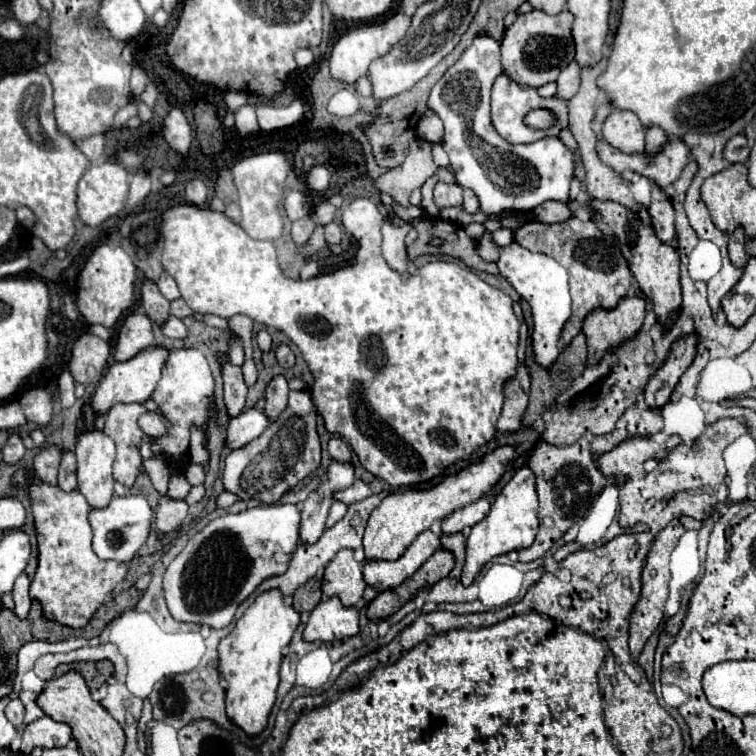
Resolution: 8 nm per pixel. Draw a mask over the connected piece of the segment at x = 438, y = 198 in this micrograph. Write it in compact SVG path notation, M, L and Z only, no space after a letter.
M437 182L433 190L433 200L439 208L445 206L461 206L463 204L463 188L457 184L445 184Z

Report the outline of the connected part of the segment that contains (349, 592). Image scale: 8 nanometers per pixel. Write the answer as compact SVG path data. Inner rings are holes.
M353 550L337 552L337 556L325 566L321 590L325 598L337 596L345 608L351 608L359 602L365 590L365 582L361 564L353 558Z

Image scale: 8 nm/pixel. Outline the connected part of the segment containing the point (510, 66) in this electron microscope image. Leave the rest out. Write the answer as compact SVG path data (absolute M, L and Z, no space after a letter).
M541 10L519 14L515 24L507 28L505 38L501 42L503 74L507 74L511 80L517 80L517 84L529 88L539 88L545 86L547 82L557 80L559 72L565 66L569 66L569 62L573 62L575 56L571 26L573 26L573 14L569 10L563 10L557 16L549 16Z

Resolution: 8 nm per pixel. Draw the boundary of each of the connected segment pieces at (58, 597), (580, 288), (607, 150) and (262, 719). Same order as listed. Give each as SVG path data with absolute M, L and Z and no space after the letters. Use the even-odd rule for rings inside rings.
M31 484L31 506L37 532L37 572L31 580L31 600L43 606L49 620L71 628L83 628L105 598L125 580L127 564L101 560L91 550L93 530L89 526L89 504L79 490L63 492L49 484Z
M571 218L567 222L561 224L541 224L541 222L525 222L517 232L515 232L515 242L521 244L523 248L531 250L531 252L541 252L547 256L553 256L561 266L567 268L569 272L569 286L571 286L571 296L573 296L573 314L567 320L563 334L561 334L561 348L567 348L571 344L571 340L581 332L583 320L597 308L605 308L605 310L613 310L621 298L625 298L629 294L629 286L631 286L631 272L629 272L629 264L625 260L625 256L619 250L617 240L611 234L605 234L593 220L579 220L579 218Z
M605 140L599 142L597 150L599 150L601 160L607 166L611 166L613 170L617 170L617 172L633 170L633 172L649 178L651 182L655 182L661 188L673 184L679 178L683 166L687 164L687 156L689 156L689 148L685 146L683 140L667 142L665 148L661 148L661 152L657 152L657 156L645 156L645 152L625 154L625 152L613 148Z
M279 590L263 592L247 612L237 620L229 636L219 642L219 674L227 682L225 704L227 716L247 736L257 736L267 728L269 712L275 704L279 686L279 668L283 652L289 646L299 626L299 614L293 606L287 606Z

